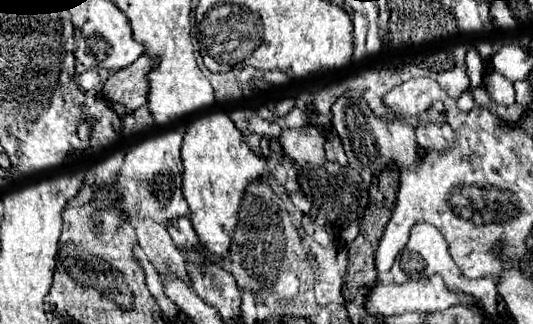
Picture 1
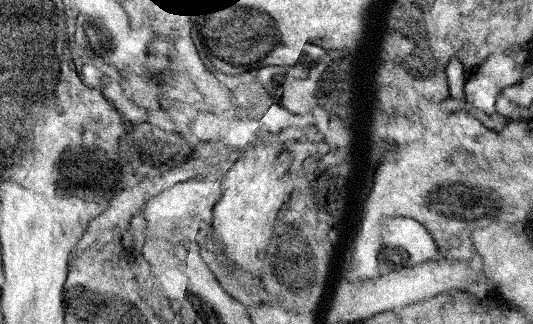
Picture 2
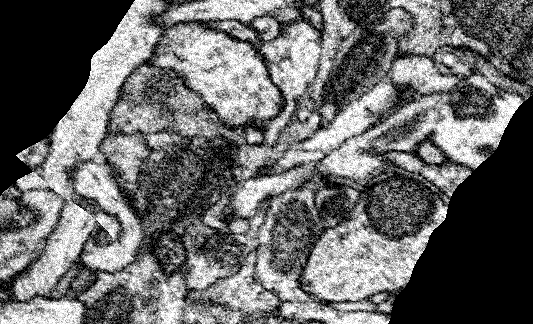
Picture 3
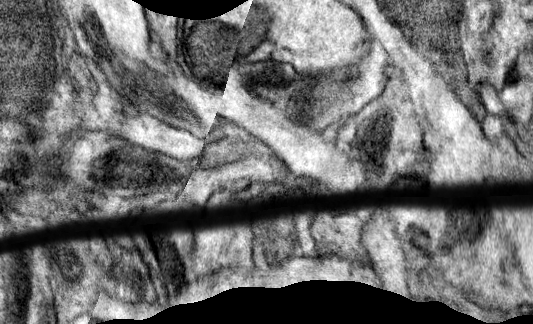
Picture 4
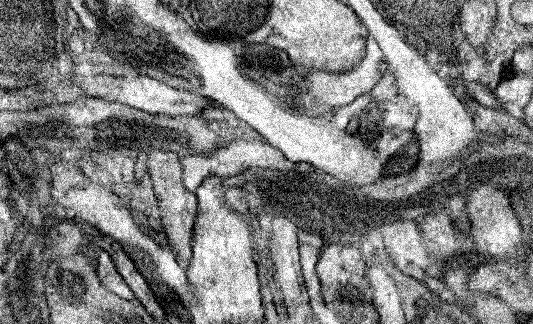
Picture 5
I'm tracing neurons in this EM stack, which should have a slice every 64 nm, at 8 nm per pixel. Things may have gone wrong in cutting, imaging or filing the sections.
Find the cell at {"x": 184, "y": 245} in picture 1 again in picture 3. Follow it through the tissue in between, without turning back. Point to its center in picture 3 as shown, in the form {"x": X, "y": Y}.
{"x": 268, "y": 28}

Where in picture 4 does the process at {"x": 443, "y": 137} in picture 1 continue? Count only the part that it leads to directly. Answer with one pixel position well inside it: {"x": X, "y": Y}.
{"x": 410, "y": 165}

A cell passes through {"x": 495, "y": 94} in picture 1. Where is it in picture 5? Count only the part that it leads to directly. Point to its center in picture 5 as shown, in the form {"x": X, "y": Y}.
{"x": 518, "y": 91}

